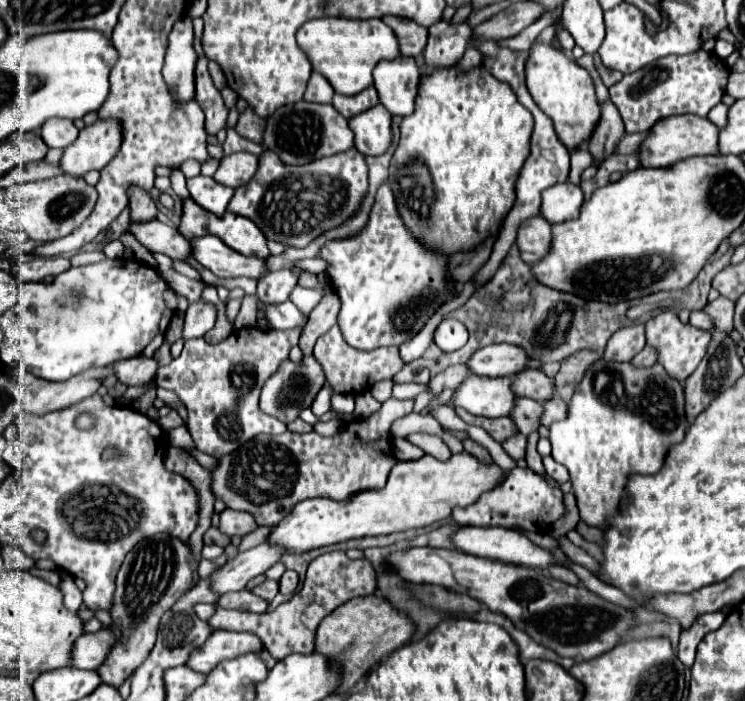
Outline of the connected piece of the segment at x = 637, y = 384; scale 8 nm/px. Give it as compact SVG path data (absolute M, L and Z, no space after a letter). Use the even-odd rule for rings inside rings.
M601 358L591 368L587 368L583 380L573 392L573 398L569 400L567 418L549 426L553 458L571 474L573 494L577 496L581 520L585 520L589 526L603 528L605 518L613 516L619 506L627 476L635 472L655 474L663 466L663 458L669 446L683 440L687 426L689 422L685 416L683 384L671 378L661 364L653 364L651 368L635 368L631 362L605 362ZM599 374L607 374L607 384L603 384Z

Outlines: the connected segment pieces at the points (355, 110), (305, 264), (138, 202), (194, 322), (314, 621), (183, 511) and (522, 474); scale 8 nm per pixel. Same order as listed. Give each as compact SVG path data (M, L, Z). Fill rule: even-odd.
M371 86L371 88L355 94L355 96L335 94L331 104L335 106L335 110L337 110L341 116L345 116L347 120L351 120L353 116L357 116L357 114L361 114L361 112L377 106L377 104L379 104L379 98L377 98L377 90Z
M310 258L296 262L295 267L319 274L326 272L327 263L324 260L321 260L321 258Z
M129 188L129 210L131 210L131 222L143 222L143 220L151 220L157 214L157 204L151 198L151 194L143 188Z
M199 300L197 304L191 304L185 312L183 342L193 338L203 338L213 326L215 326L215 306L205 304L203 300Z
M329 552L319 558L315 558L309 564L307 578L303 588L287 602L277 606L273 612L265 614L251 614L251 612L239 612L239 610L225 610L215 606L215 614L207 620L207 624L213 630L251 630L255 632L269 654L275 660L287 658L287 654L311 654L313 652L313 638L319 622L331 614L337 606L349 602L357 596L369 596L375 590L375 570L373 566L361 558L351 560L345 556L345 552Z
M93 394L75 406L49 412L47 416L23 414L17 446L25 456L25 470L21 474L23 480L19 480L25 494L23 524L27 524L29 532L33 528L47 532L45 544L35 544L27 532L27 536L19 540L19 548L33 560L49 558L57 568L81 578L87 584L83 602L91 610L107 610L111 606L119 566L125 554L141 538L167 532L171 536L179 536L181 540L189 540L197 526L197 494L183 476L173 474L163 466L163 454L167 448L165 430L141 412L128 407L107 406L99 394ZM85 412L91 414L95 422L91 428L81 430L75 426L75 420ZM107 448L113 450L113 456L105 460L103 452Z
M513 468L501 486L481 494L481 498L467 508L453 508L451 518L455 524L471 526L503 526L523 528L533 532L547 532L551 522L563 514L563 492L547 486L547 482L529 468Z

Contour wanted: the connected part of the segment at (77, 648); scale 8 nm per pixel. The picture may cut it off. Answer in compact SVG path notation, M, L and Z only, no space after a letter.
M107 628L79 636L71 648L71 668L97 670L107 656L107 648L111 648L111 640L115 640L115 636L111 636Z

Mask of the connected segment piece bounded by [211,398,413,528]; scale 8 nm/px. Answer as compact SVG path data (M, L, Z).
M389 398L387 402L383 402L383 406L377 412L373 412L367 418L351 420L349 424L345 424L345 428L341 428L335 436L329 436L329 438L319 436L317 432L293 434L289 430L279 436L259 434L249 442L245 442L243 446L239 446L235 452L229 452L217 460L217 466L211 470L211 478L213 478L211 490L215 498L221 498L225 502L227 508L245 510L253 514L259 526L271 528L279 524L279 520L283 518L283 512L287 512L287 508L293 508L299 500L317 498L317 496L345 500L355 492L383 488L391 468L397 464L397 458L391 448L391 424L397 418L407 416L409 412L413 412L413 400Z

